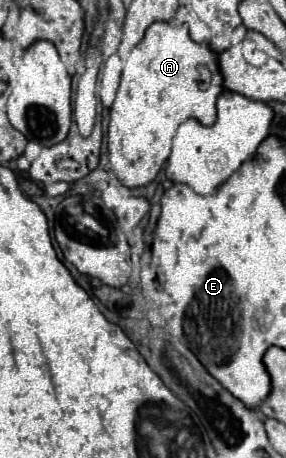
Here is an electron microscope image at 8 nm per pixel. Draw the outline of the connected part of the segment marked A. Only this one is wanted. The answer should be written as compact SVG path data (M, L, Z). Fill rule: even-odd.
M169 21L149 25L143 39L129 51L121 85L109 113L109 161L121 183L139 187L153 181L169 157L177 127L185 123L185 119L197 119L201 125L215 123L215 103L223 93L217 59L219 55L207 43L191 41L187 25L173 25ZM207 63L211 63L211 69ZM195 75L199 91L195 89Z

